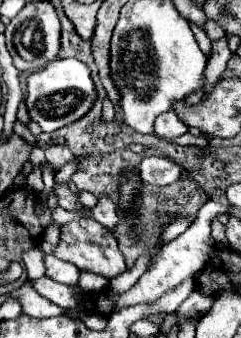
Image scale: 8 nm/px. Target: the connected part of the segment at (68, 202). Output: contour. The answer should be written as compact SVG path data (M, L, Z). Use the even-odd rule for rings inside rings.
M55 183L53 193L55 193L57 201L59 201L59 207L69 209L69 211L73 211L73 209L83 209L83 205L79 203L77 195L69 189L69 185L67 185L67 183Z

